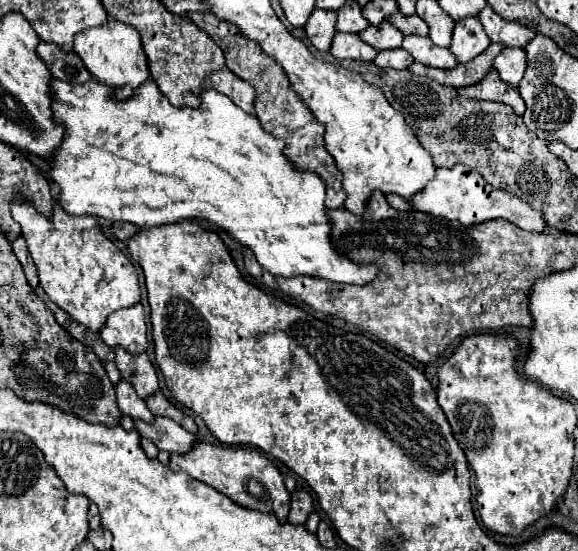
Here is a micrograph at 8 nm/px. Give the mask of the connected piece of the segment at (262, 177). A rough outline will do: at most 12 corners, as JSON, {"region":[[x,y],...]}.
{"region":[[52,78],[56,202],[204,219],[274,276],[370,282],[326,184],[216,90]]}

